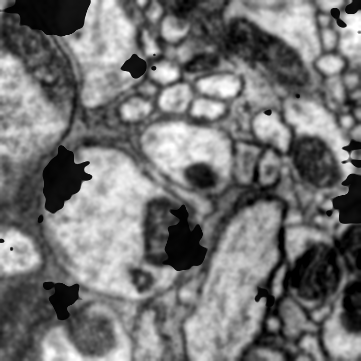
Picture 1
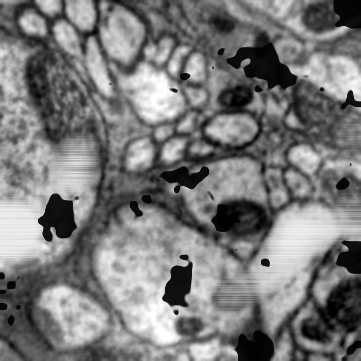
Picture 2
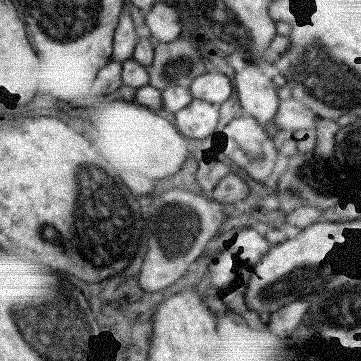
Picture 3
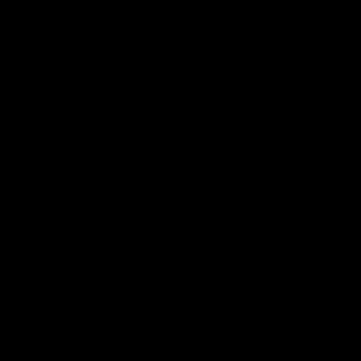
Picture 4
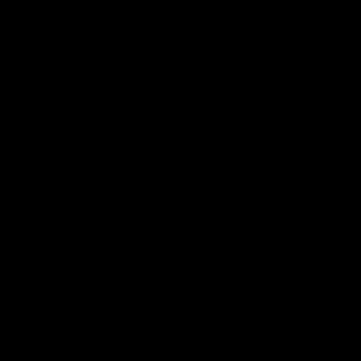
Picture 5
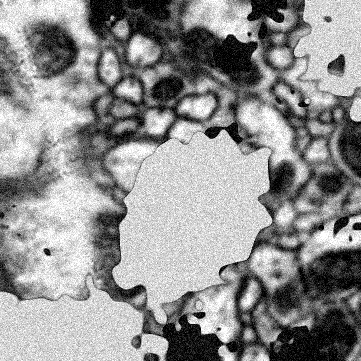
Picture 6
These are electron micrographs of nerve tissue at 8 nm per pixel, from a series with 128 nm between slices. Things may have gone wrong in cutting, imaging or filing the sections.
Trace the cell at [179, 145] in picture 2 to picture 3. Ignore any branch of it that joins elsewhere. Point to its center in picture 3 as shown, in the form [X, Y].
[174, 99]

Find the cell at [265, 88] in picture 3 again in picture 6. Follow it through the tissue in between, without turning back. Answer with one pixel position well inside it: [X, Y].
[268, 129]

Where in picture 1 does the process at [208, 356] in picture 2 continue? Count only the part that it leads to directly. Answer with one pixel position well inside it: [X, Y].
[188, 293]

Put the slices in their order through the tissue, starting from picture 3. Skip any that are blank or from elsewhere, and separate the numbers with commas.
3, 6, 1, 2

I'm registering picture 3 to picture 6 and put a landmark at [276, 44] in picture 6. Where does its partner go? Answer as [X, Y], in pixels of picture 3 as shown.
[292, 39]

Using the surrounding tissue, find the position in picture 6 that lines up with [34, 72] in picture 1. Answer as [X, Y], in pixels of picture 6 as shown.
[8, 121]

